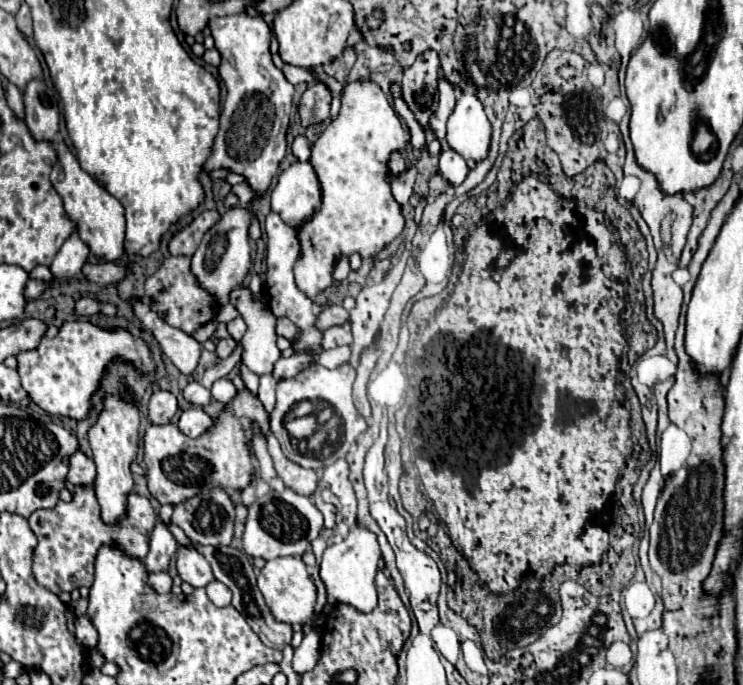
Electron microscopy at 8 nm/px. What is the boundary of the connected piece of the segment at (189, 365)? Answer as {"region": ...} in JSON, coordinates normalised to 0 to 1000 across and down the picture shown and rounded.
{"region":[[[183,441],[180,444],[180,458],[186,461],[186,467],[191,470],[194,479],[202,479],[207,485],[207,491],[213,493],[221,517],[231,526],[231,531],[250,549],[256,549],[266,528],[269,528],[269,517],[272,517],[272,502],[258,493],[256,488],[231,479],[229,473],[223,473],[210,455],[202,453],[199,444],[194,441]]]}

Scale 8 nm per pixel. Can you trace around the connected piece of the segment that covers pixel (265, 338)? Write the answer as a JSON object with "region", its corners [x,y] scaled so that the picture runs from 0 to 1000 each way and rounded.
{"region":[[[318,418],[318,423],[312,423],[310,444],[318,447],[334,476],[323,496],[328,508],[326,528],[347,549],[363,546],[369,528],[377,523],[377,511],[371,505],[371,461],[358,444],[345,441],[331,418]]]}

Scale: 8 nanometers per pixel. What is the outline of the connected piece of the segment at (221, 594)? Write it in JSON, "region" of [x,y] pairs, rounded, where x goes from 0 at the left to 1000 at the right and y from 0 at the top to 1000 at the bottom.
{"region":[[[288,847],[277,855],[277,867],[291,885],[307,885],[312,879],[312,864],[307,861],[307,855],[301,855],[293,847]]]}

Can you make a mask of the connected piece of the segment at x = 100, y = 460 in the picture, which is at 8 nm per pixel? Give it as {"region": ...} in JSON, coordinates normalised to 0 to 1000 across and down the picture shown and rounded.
{"region":[[[148,578],[143,584],[143,599],[135,604],[132,619],[121,625],[121,654],[127,660],[127,674],[132,683],[127,715],[137,745],[137,762],[151,768],[167,756],[172,745],[172,721],[178,721],[180,715],[175,677],[183,674],[186,666],[186,628],[188,628],[188,610],[183,590],[164,587],[156,578]]]}

